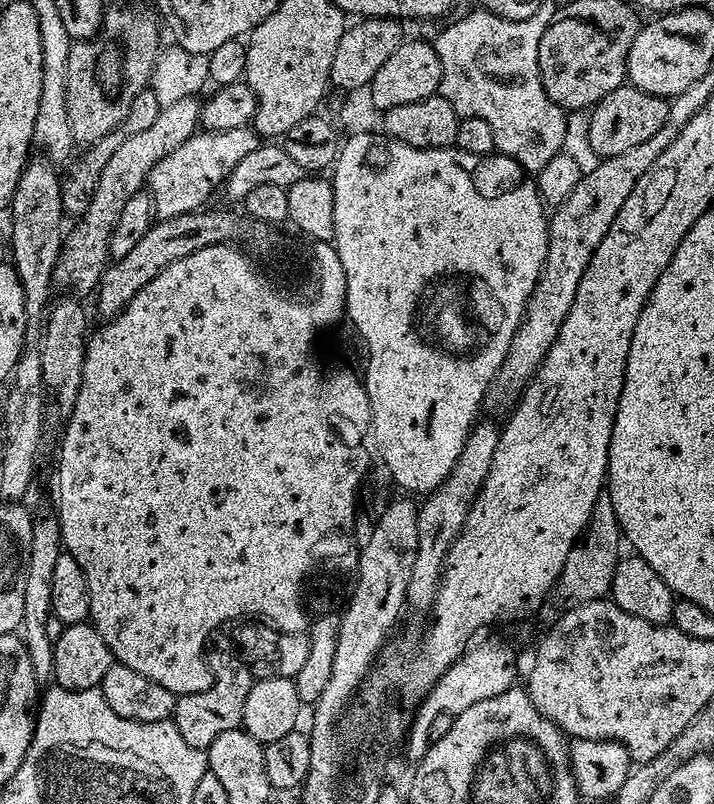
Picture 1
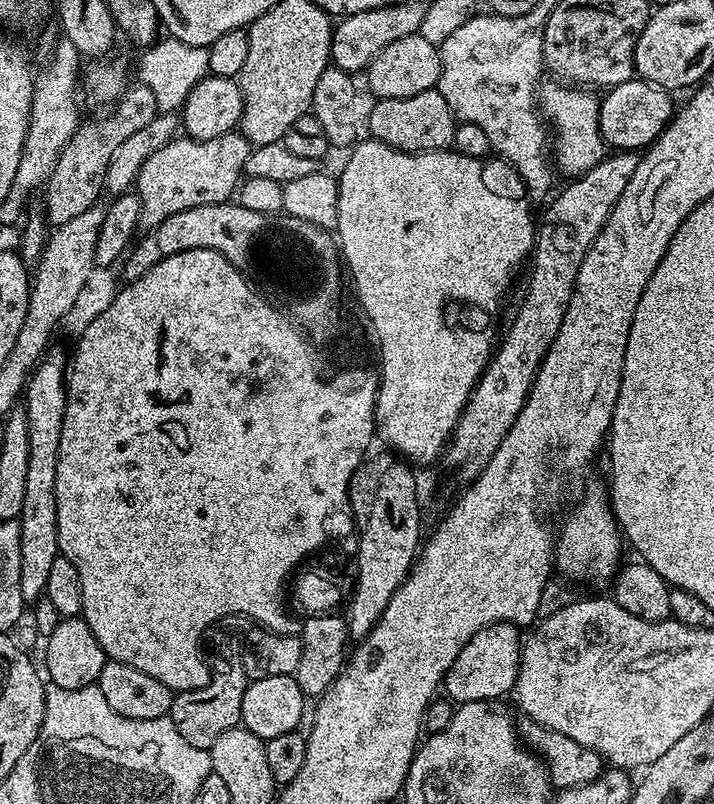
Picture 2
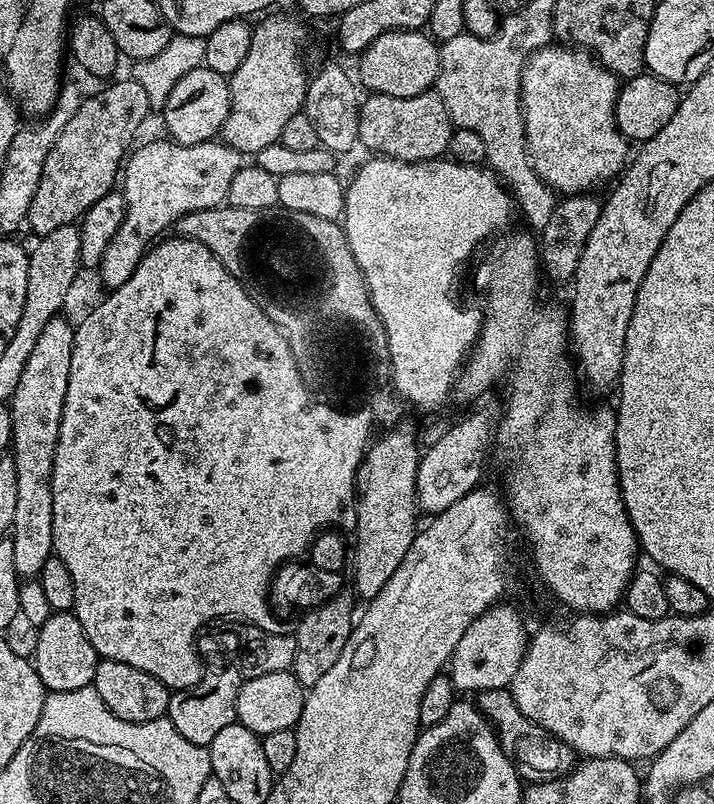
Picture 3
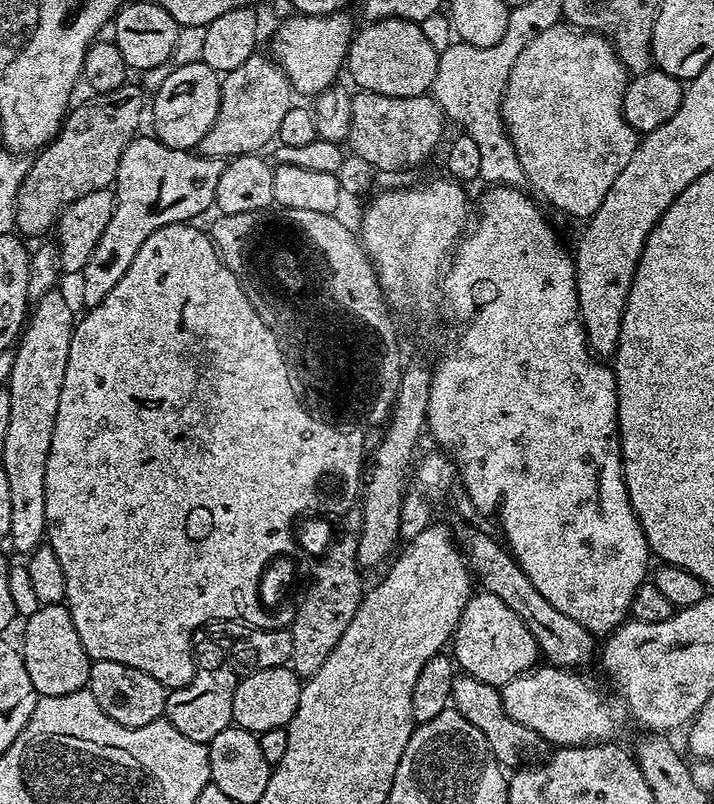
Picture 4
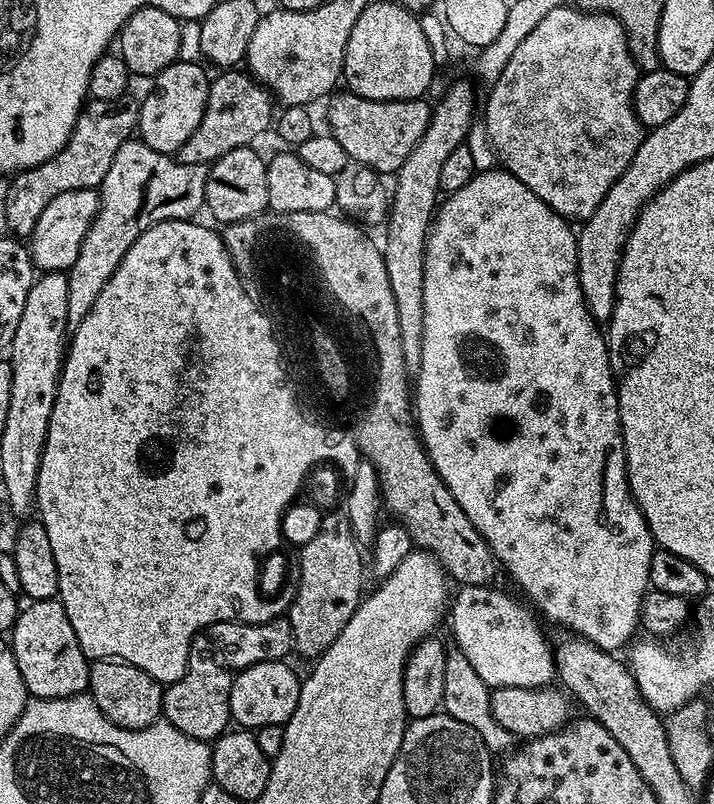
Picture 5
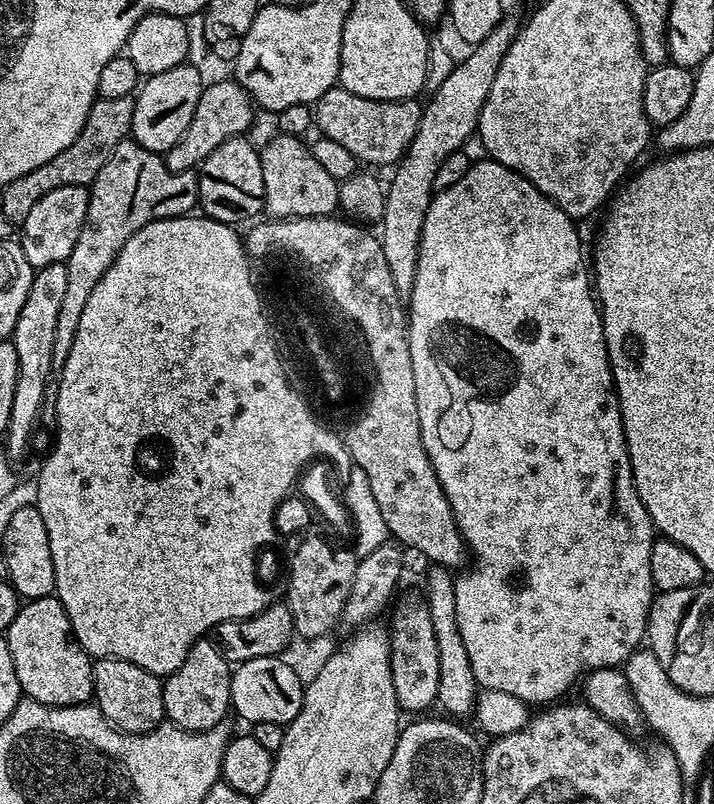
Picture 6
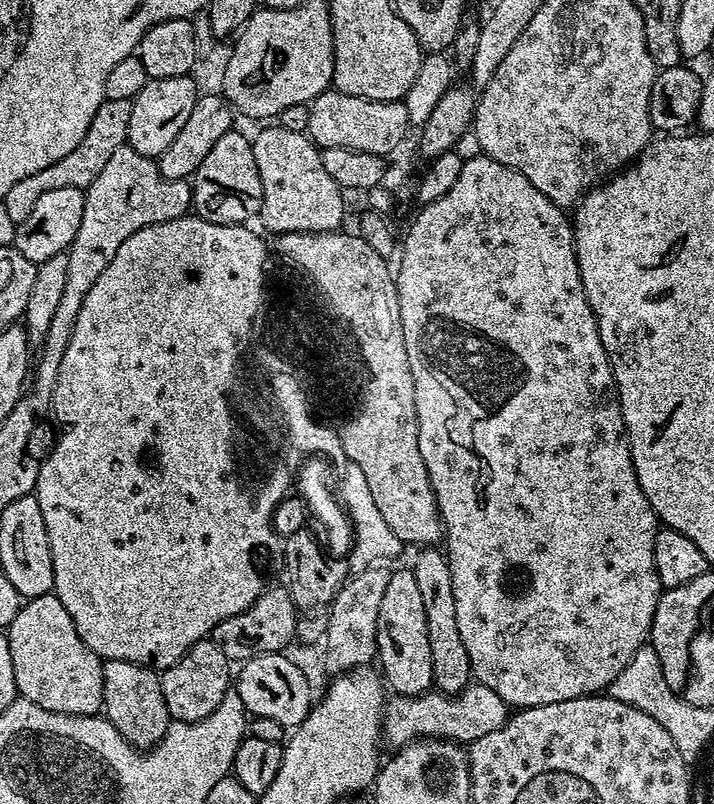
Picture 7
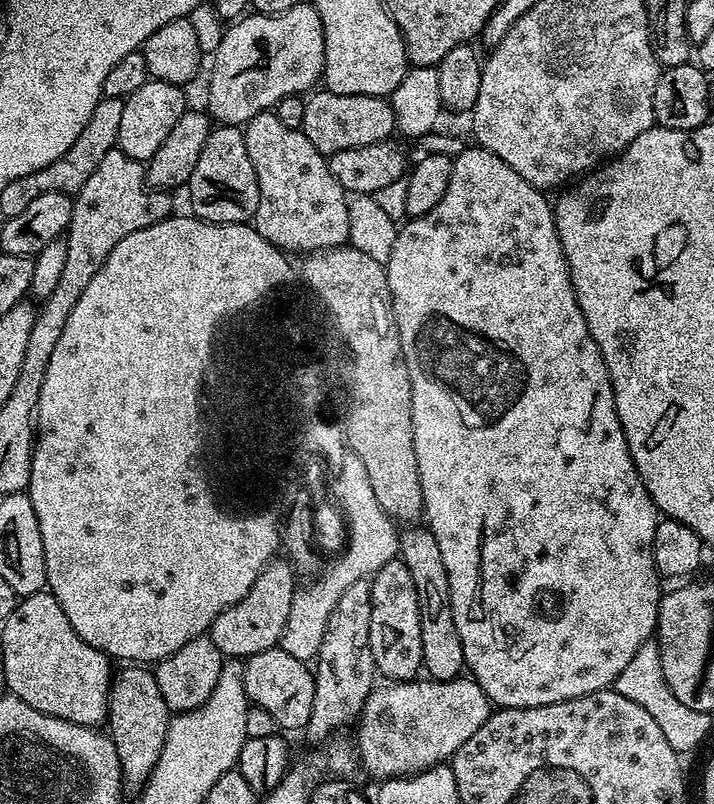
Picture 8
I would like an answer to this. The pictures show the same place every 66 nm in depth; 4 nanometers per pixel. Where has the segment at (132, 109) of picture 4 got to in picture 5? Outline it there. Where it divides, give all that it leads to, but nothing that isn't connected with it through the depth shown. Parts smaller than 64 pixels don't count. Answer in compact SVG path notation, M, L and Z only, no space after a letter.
M125 94L119 100L89 99L80 110L66 146L62 146L54 158L24 172L17 172L8 180L6 222L8 232L13 237L31 237L42 210L46 210L46 206L58 198L58 194L66 194L66 190L99 189L100 183L106 178L106 170L110 170L110 162L114 162L114 154L118 154L118 146L122 146L122 142L129 140L137 131L140 106L130 97Z

